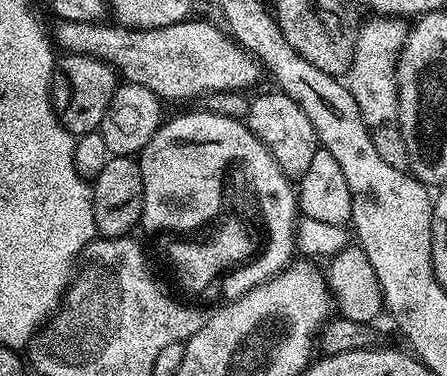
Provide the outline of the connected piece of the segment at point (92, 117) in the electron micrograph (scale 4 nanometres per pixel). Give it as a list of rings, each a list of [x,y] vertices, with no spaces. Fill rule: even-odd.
[[[68,53],[56,60],[55,67],[57,72],[51,84],[51,98],[58,119],[75,137],[98,130],[103,113],[107,113],[107,105],[111,105],[111,97],[119,86],[117,72],[98,59]]]

